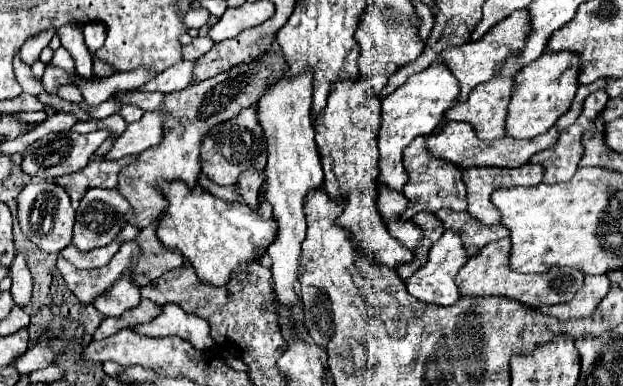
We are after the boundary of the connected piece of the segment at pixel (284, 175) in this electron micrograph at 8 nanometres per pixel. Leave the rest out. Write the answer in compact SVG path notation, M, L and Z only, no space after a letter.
M305 70L301 76L281 76L275 84L267 88L267 92L257 102L259 124L263 126L263 136L267 140L267 190L265 200L273 206L275 220L279 224L279 232L275 242L267 248L267 254L273 260L273 284L275 294L281 304L297 306L301 302L299 296L299 256L301 242L305 238L305 214L303 200L311 188L323 186L323 168L319 164L319 152L315 144L313 130L313 114L311 114L311 72Z

